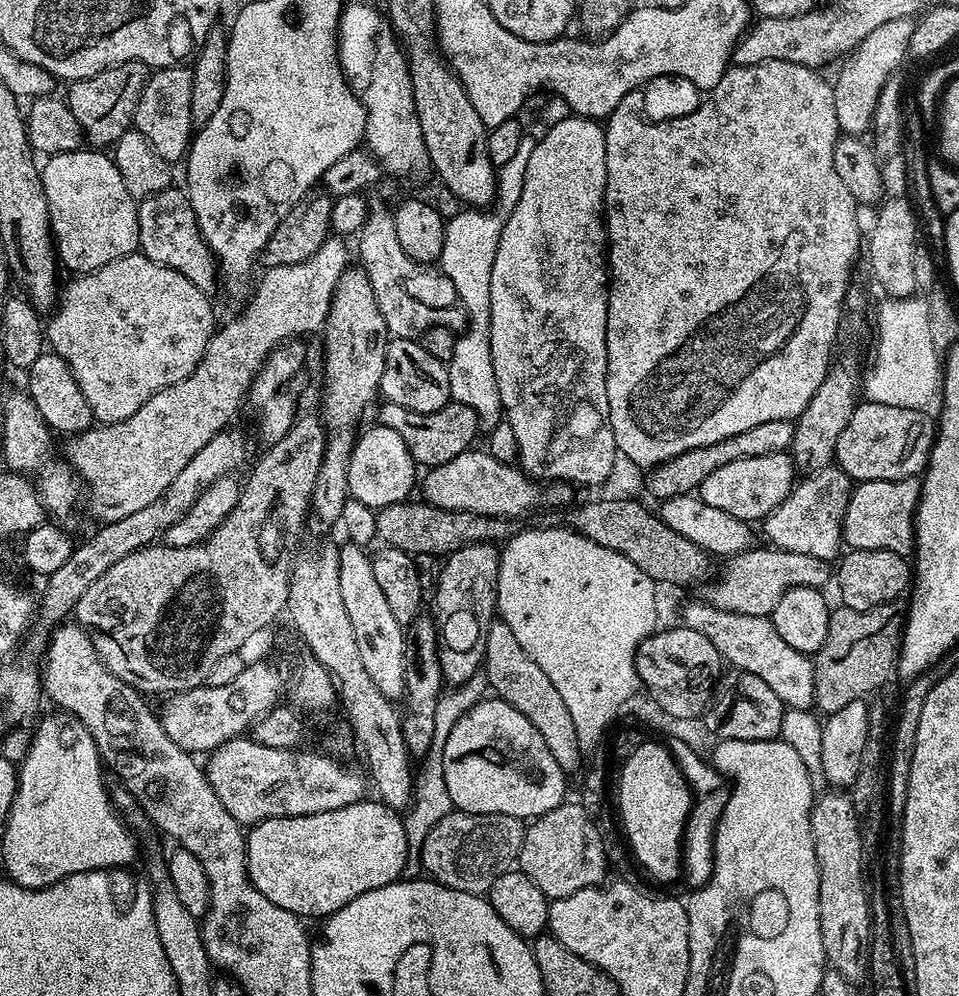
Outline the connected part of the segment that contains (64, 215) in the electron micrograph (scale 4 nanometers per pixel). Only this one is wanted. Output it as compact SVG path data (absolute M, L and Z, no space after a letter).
M100 150L84 151L60 152L56 156L49 156L43 161L45 164L42 164L40 173L48 203L48 217L52 223L56 254L59 263L63 267L65 264L72 274L93 272L118 258L133 255L140 247L136 213L138 204L133 200L130 190L126 190L126 182L122 182L122 174L118 174L115 159Z

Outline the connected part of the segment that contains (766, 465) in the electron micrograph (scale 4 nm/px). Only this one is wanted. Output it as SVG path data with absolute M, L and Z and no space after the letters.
M788 452L762 454L762 458L738 458L738 462L726 462L726 466L714 470L714 474L700 484L698 495L717 510L734 514L734 518L760 522L790 495L797 480L798 469Z

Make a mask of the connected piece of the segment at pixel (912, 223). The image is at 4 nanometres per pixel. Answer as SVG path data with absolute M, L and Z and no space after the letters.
M900 194L893 195L893 200L885 199L879 205L880 213L872 224L872 233L866 236L866 256L872 267L872 276L878 287L884 291L885 297L900 300L903 296L911 296L917 291L914 282L913 259L918 247L918 220L912 204Z

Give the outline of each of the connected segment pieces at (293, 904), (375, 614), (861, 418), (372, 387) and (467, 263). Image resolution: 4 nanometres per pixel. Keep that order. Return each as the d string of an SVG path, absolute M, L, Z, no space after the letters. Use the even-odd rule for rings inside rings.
M365 798L322 814L283 816L253 824L246 832L244 853L248 859L248 877L253 886L266 894L274 906L282 906L282 910L290 910L301 918L327 918L358 898L358 894L378 890L401 879L406 872L407 840L401 813L386 807L379 799Z
M343 543L339 547L339 589L346 605L347 617L357 639L358 654L370 680L382 694L389 698L404 695L405 646L407 637L404 626L398 622L375 581L372 559L361 545Z
M861 401L857 403L857 406L854 409L853 416L850 418L850 422L844 428L840 438L837 440L837 445L835 446L835 463L837 464L846 475L851 478L852 481L857 483L863 483L874 480L905 480L911 476L919 477L923 473L924 469L928 466L928 456L932 453L932 443L936 441L936 430L937 425L934 423L933 417L932 420L928 417L929 413L927 411L921 410L919 408L898 408L896 406L882 406L881 404L874 404L868 401Z
M349 266L345 268L342 278L338 278L338 286L332 295L328 317L324 319L323 336L322 423L326 439L322 462L310 497L310 508L312 512L320 508L320 512L328 516L328 526L332 526L336 524L332 516L340 516L342 506L350 499L348 495L350 454L356 442L358 429L361 427L360 419L367 414L368 407L370 412L380 396L382 366L386 362L386 350L390 339L388 327L374 298L374 286L370 286L370 278L364 273L363 267Z
M526 134L522 146L506 166L498 169L494 207L487 209L464 208L444 226L444 241L438 267L458 290L460 304L468 316L466 331L457 335L454 354L447 360L450 378L450 397L457 404L470 406L478 417L481 429L490 430L502 419L498 382L494 378L494 362L490 354L490 270L504 224L522 198L522 182L526 182L526 166L534 150L536 140ZM465 334L465 336L463 336Z

